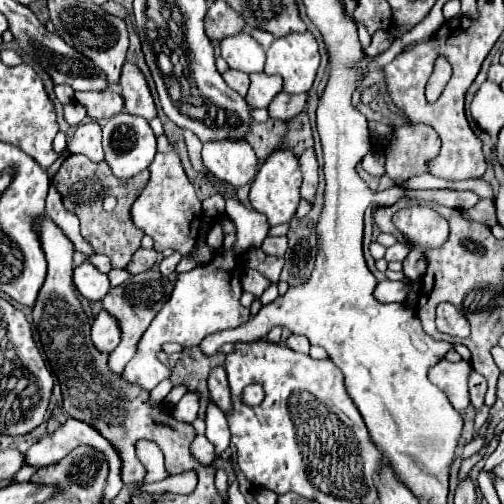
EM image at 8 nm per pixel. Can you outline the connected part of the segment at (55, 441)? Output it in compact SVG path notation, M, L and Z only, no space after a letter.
M67 419L55 433L43 437L41 441L37 441L25 453L27 455L27 465L51 465L51 463L63 459L63 455L67 455L71 449L75 449L79 445L89 445L89 447L101 451L107 457L107 463L109 463L109 479L107 479L107 487L105 487L105 499L111 501L121 491L121 487L123 487L123 481L121 481L121 459L119 459L119 453L113 449L113 445L103 435L99 435L99 431L95 431L95 427L91 427L89 423L81 423L79 419Z

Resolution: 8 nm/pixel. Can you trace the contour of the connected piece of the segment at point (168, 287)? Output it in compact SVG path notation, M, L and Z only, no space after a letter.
M155 267L145 271L145 273L139 273L139 275L133 275L131 279L127 279L123 285L119 287L113 287L107 297L103 299L103 311L107 311L119 325L121 329L121 343L109 353L109 359L107 359L107 365L113 373L123 373L127 361L133 357L135 353L135 347L137 347L137 341L141 339L143 331L149 327L149 323L153 321L153 317L161 311L163 307L163 301L169 299L173 291L173 283L169 279L165 279Z

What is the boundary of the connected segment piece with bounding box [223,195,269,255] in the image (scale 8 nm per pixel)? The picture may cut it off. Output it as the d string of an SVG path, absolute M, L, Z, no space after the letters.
M223 195L223 197L227 201L225 213L233 219L233 223L237 227L237 239L235 239L233 251L239 255L243 251L251 251L251 249L261 247L261 243L269 231L263 215L259 215L257 211L249 211L245 205L235 201L233 197L227 197L227 195Z

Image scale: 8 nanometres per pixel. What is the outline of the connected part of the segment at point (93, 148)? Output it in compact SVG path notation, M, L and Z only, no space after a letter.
M85 123L75 131L75 137L69 143L71 153L83 153L91 161L103 161L101 149L101 125L99 123Z

